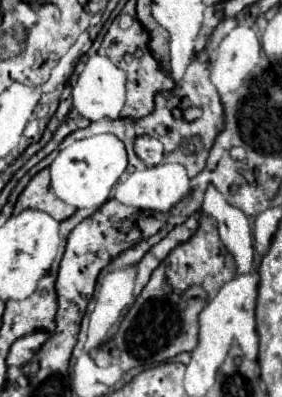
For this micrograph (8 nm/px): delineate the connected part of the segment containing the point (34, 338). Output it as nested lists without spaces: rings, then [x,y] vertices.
[[[37,332],[37,334],[29,334],[25,338],[19,338],[7,354],[7,360],[5,360],[7,366],[25,366],[47,338],[49,338],[49,334],[45,334],[45,332]]]

